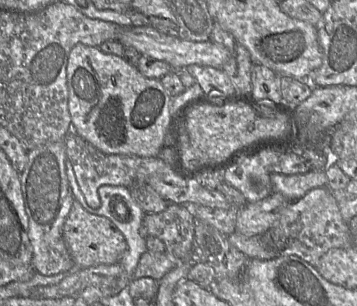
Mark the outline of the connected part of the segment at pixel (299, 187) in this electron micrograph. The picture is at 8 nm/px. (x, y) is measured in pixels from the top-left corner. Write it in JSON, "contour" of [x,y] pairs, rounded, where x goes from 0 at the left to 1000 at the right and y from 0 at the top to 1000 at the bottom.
{"contour":[[[905,556],[824,572],[759,565],[756,592],[765,627],[790,634],[807,657],[846,647],[877,614],[916,608],[916,578]]]}

